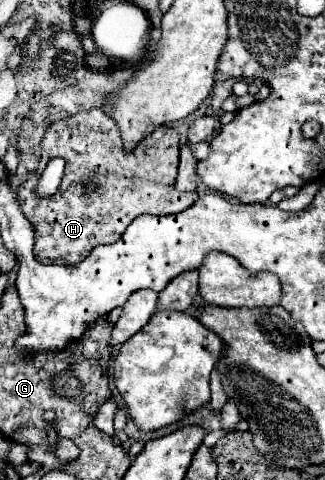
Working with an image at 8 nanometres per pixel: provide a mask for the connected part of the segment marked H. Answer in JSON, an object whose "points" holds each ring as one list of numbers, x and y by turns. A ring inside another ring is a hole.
{"points":[[102,108,54,122,42,138,40,166,18,186,20,208,36,230,34,254,38,258,78,264,94,246,118,242,128,224,142,214,168,216,188,210,198,200,198,192,180,192,174,186,178,176,178,142,178,130,162,124,134,152,126,152,118,126],[56,156,66,160,62,184,50,198,40,198,36,186,46,164],[88,182,96,184,92,192,86,190]]}

